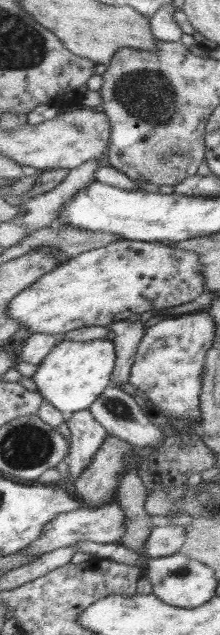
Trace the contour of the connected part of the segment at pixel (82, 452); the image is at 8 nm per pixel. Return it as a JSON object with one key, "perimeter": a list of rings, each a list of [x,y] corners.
{"perimeter":[[[87,409],[69,413],[65,419],[71,432],[71,449],[66,457],[69,476],[60,479],[57,484],[72,492],[81,469],[91,463],[91,457],[97,453],[107,433]]]}

